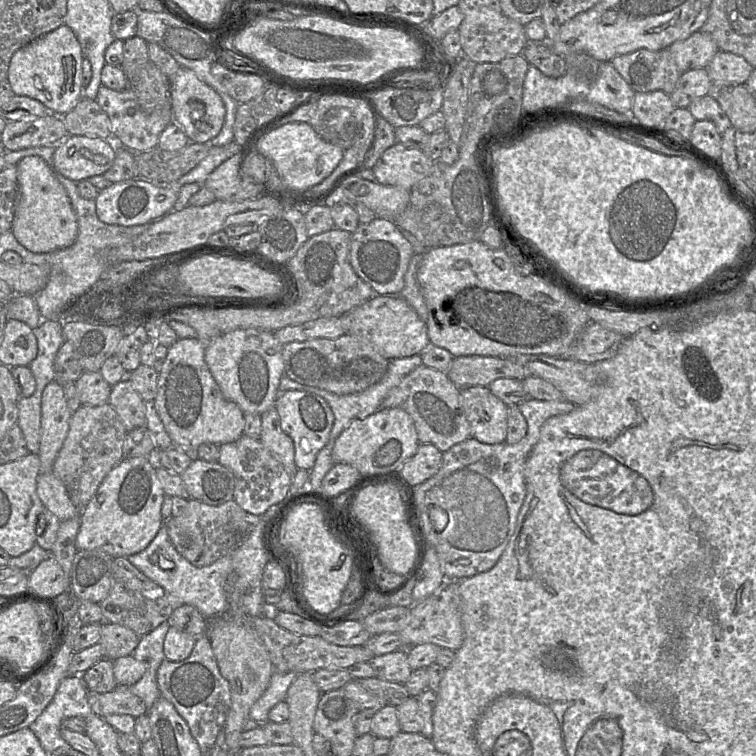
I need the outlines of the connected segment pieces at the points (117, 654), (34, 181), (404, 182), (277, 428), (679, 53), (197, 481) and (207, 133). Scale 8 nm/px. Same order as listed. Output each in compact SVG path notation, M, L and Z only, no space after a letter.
M102 622L99 643L103 648L104 658L116 660L131 655L140 642L138 636L131 629L109 622Z
M26 156L17 167L17 202L11 231L17 241L33 253L48 253L71 246L78 235L78 224L62 184L40 156Z
M396 142L383 152L372 170L378 183L410 191L433 171L434 163L422 150Z
M275 407L261 414L261 435L259 440L264 447L293 476L298 470L295 461L293 440L281 428L279 414Z
M700 30L694 32L687 39L675 41L667 49L681 73L705 68L719 51L713 38Z
M194 457L180 476L190 499L212 506L234 500L235 477L218 461L208 462Z
M180 66L179 70L168 78L173 122L181 126L190 142L206 143L216 137L224 125L226 116L225 105L217 92L187 67Z

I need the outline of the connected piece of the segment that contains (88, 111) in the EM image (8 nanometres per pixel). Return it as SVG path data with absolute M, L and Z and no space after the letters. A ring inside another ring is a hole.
M82 97L77 105L63 117L69 135L98 136L112 140L110 119L96 100Z

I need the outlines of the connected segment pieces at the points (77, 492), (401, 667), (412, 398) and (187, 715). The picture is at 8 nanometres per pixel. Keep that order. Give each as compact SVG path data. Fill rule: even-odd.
M109 404L81 405L70 418L67 437L53 464L53 474L62 481L76 508L83 510L107 476L123 458L126 429Z
M407 649L374 656L370 664L375 670L376 677L396 683L404 684L412 673L408 662Z
M423 364L388 392L381 408L401 408L406 411L413 419L419 444L432 444L441 452L471 437L471 428L460 403L460 389L446 373Z
M205 634L197 637L191 654L185 660L172 662L164 659L156 678L160 696L173 704L188 724L200 750L206 755L215 745L218 733L223 730L231 707L230 685L219 671L208 637Z

